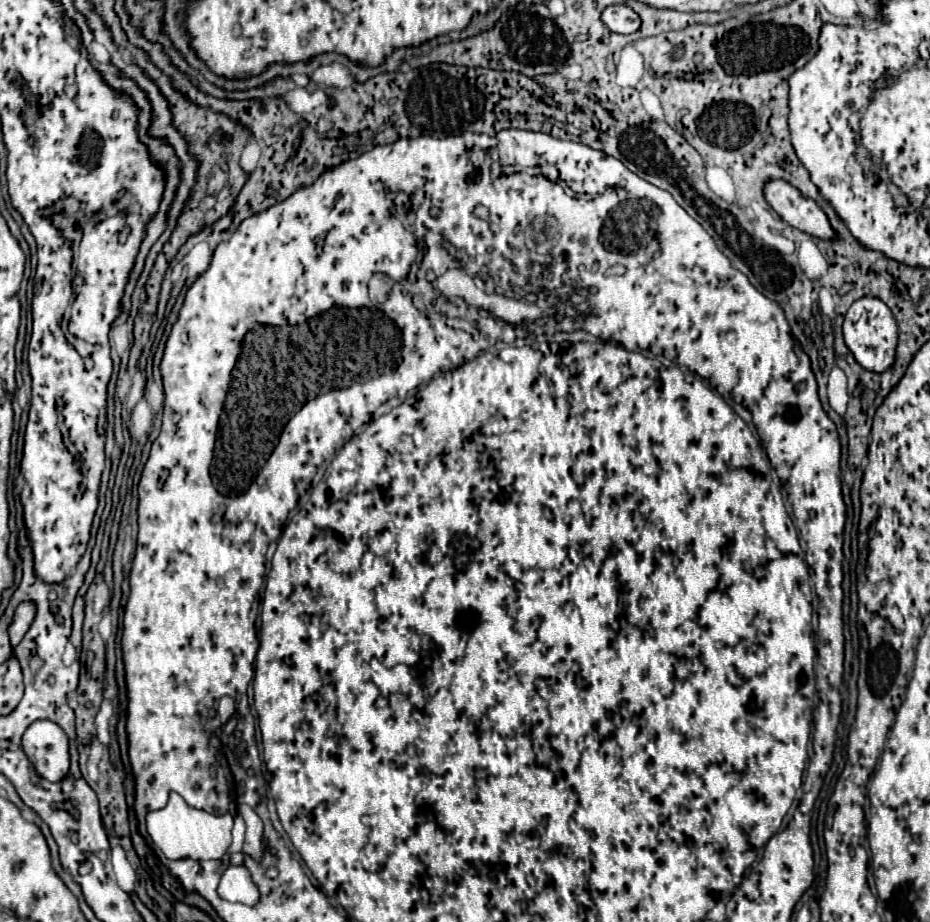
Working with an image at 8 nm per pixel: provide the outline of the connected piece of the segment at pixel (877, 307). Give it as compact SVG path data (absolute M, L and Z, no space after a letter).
M861 298L845 314L843 322L845 344L855 360L869 372L885 372L895 364L895 350L899 342L899 326L891 310L879 298Z

